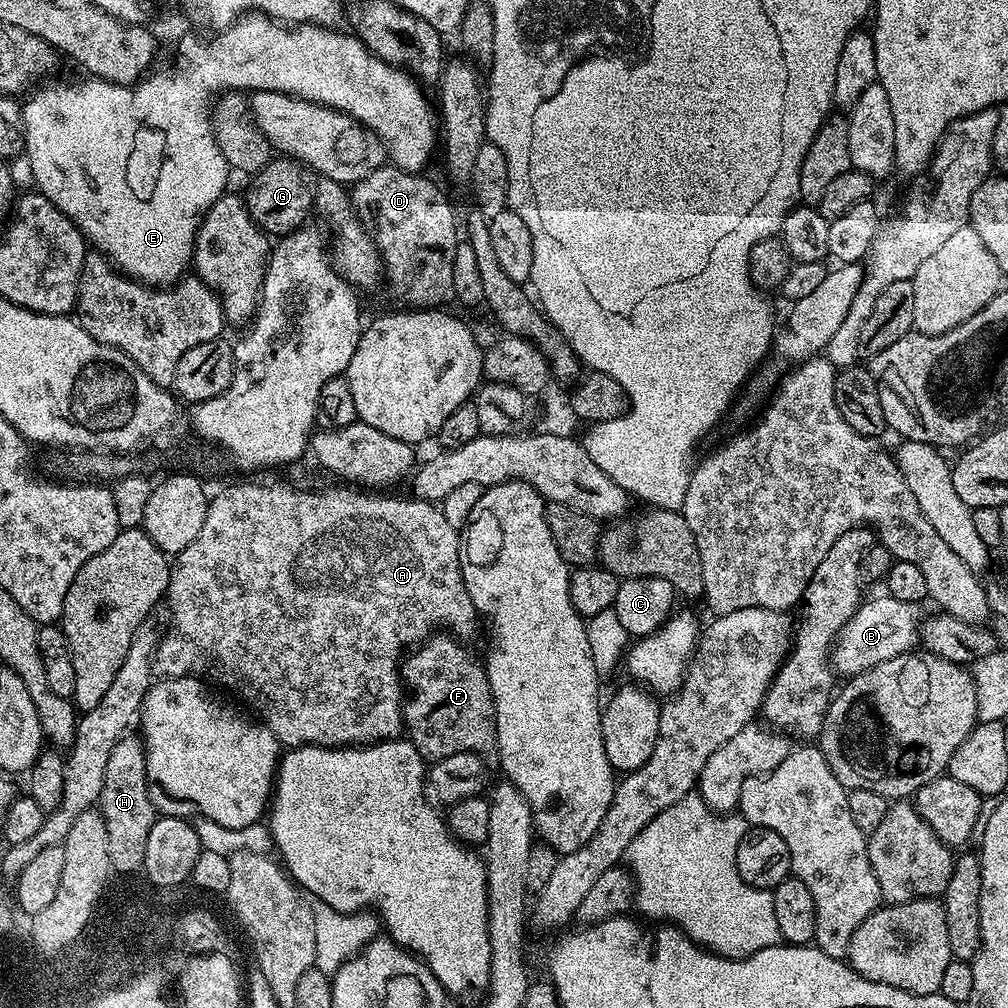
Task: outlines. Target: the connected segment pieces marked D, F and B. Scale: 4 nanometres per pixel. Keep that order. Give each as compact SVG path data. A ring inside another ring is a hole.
M385 166L374 170L374 174L366 174L366 178L362 178L358 183L351 185L352 205L356 207L360 214L360 219L368 225L374 242L378 246L381 256L384 258L384 276L386 284L389 284L402 299L405 300L405 305L411 306L416 310L432 310L437 306L444 306L447 300L453 299L452 291L454 290L454 250L458 243L456 237L456 212L452 209L452 204L448 201L448 196L435 184L432 180L427 180L427 175L417 174L414 172L403 172L402 169L395 166Z
M433 634L415 645L400 666L404 689L404 726L407 739L425 761L435 762L459 752L495 757L496 711L488 669L455 635Z
M887 594L865 599L830 649L832 671L837 677L851 678L917 647L922 636L920 604L907 604Z

